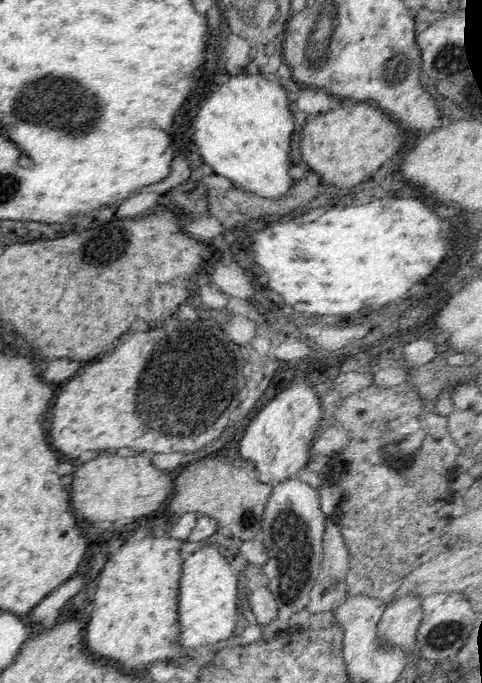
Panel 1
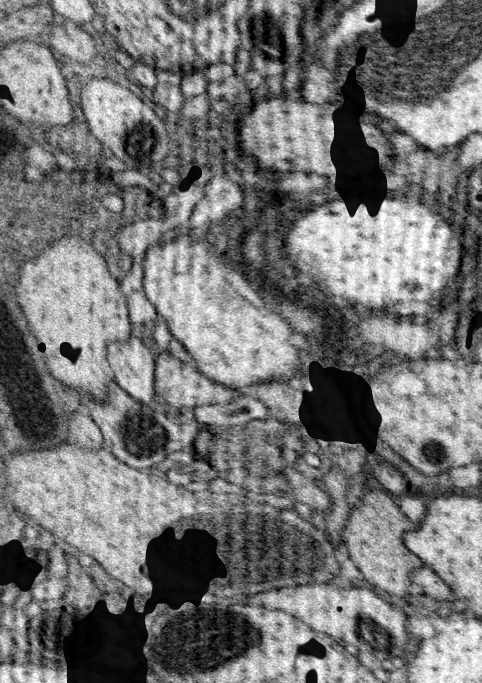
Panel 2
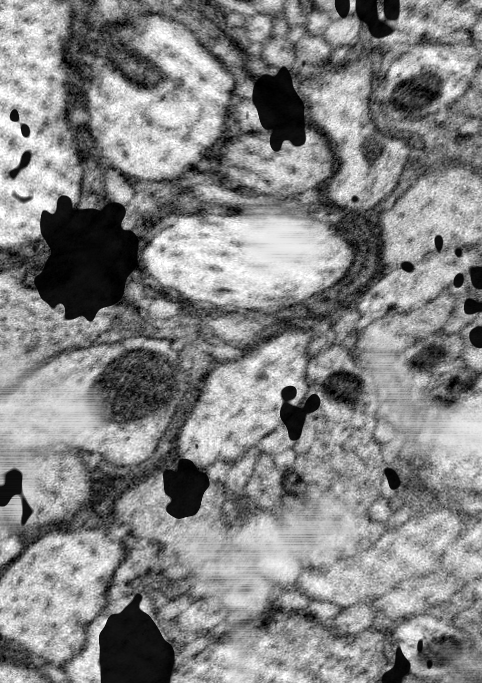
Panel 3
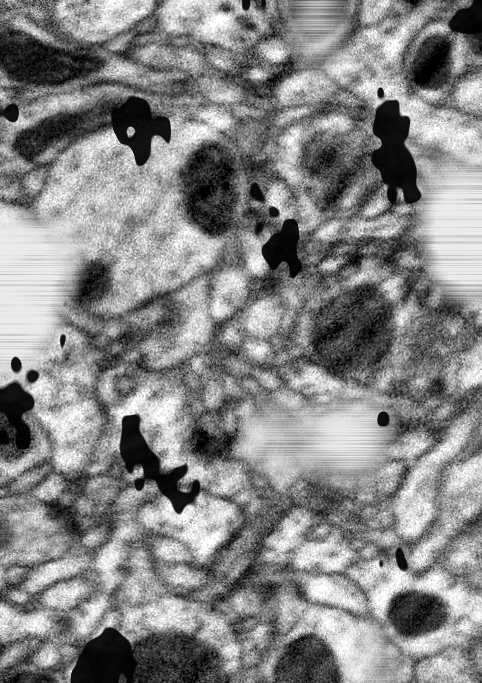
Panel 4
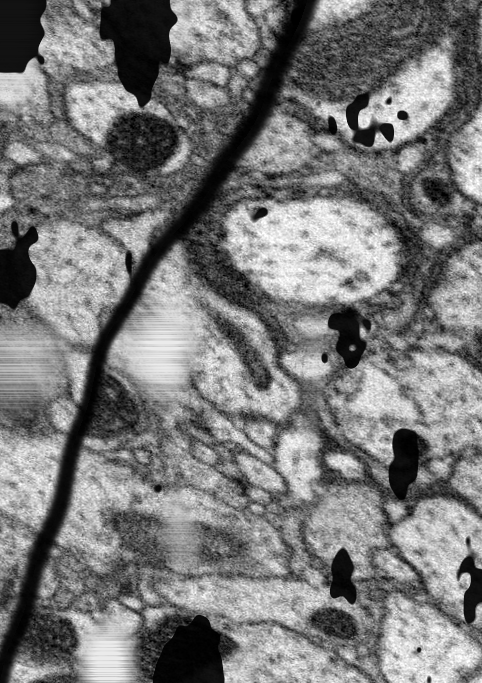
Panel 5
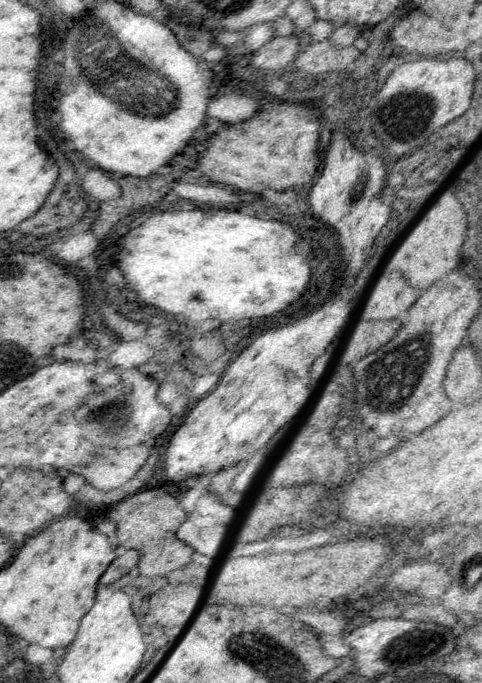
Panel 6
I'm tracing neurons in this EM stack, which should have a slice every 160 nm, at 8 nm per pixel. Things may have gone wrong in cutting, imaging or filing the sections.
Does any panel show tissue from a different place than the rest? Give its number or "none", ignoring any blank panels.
4

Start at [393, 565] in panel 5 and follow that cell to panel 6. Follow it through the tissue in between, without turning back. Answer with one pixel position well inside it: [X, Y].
[128, 559]

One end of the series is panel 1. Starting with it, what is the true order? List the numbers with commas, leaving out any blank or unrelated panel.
1, 3, 6, 5, 2

